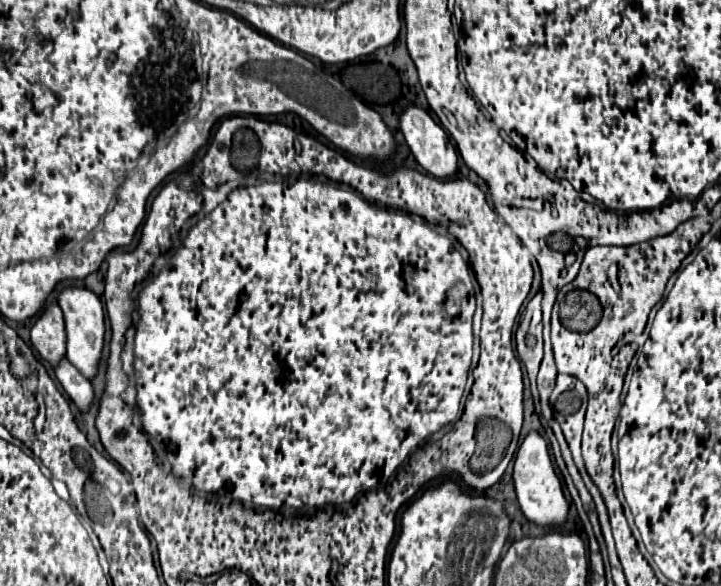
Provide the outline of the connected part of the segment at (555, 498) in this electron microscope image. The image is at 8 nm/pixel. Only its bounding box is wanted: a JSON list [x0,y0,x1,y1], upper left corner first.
[513,431,569,527]

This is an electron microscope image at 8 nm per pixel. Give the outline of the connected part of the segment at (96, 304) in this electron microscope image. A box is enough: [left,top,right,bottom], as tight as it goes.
[57,287,105,379]

